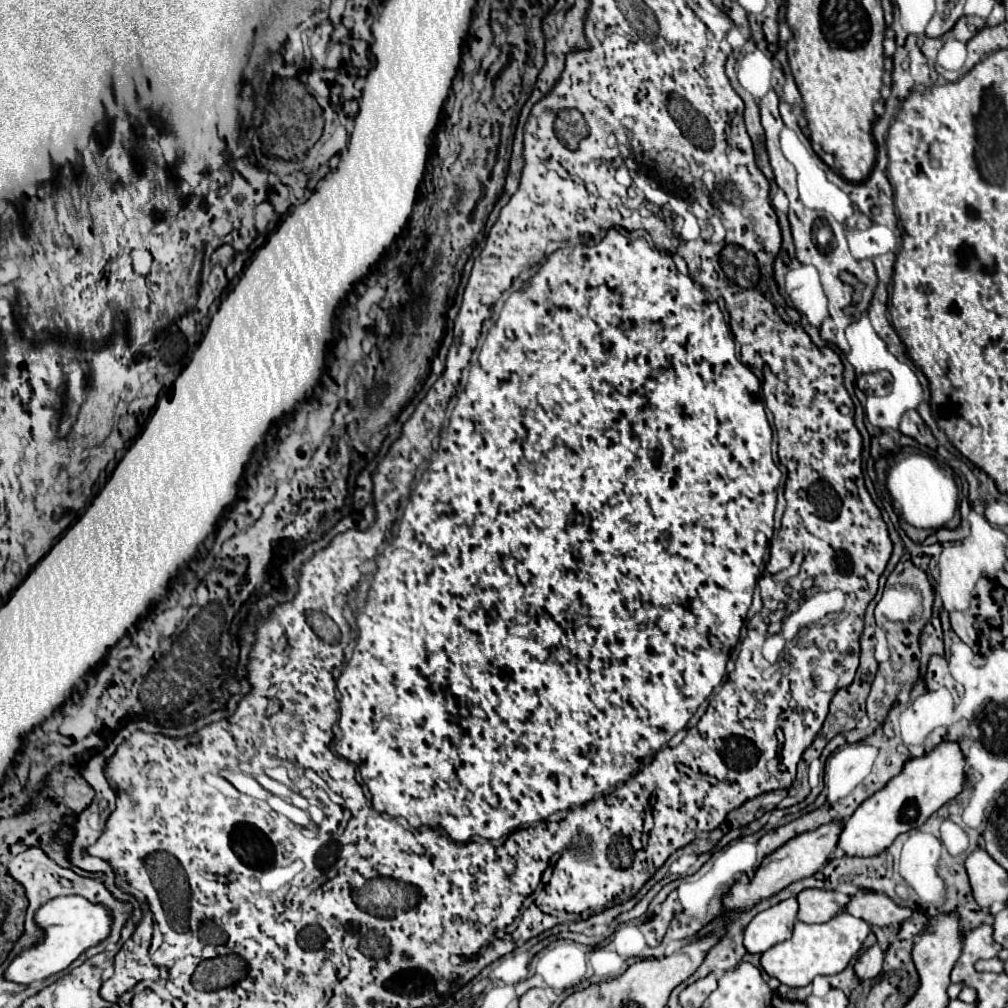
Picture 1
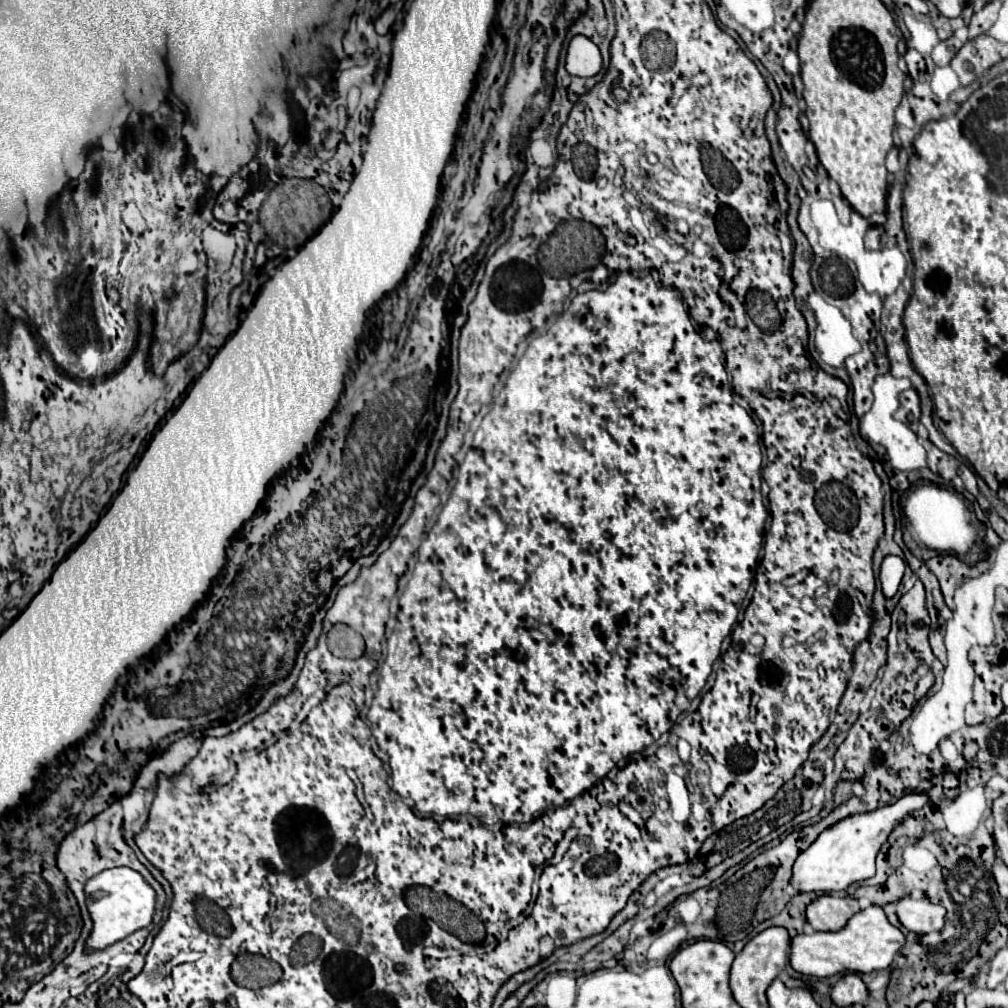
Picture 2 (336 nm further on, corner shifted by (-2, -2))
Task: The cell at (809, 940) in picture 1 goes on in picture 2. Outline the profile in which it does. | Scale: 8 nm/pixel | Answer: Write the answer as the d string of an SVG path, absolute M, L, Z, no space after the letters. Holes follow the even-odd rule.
M871 905L859 911L851 921L833 933L813 933L813 935L799 935L791 941L789 963L795 971L813 977L831 977L835 973L873 973L887 969L899 949L905 945L905 935L901 929L889 923L883 907Z

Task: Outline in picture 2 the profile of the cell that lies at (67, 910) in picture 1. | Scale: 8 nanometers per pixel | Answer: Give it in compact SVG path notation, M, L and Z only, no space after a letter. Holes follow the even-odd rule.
M113 867L113 869L101 871L99 875L87 881L85 893L87 893L87 907L93 919L93 933L89 935L85 945L87 951L103 949L115 941L121 941L133 931L143 929L153 921L157 893L143 879L143 875L131 867Z

